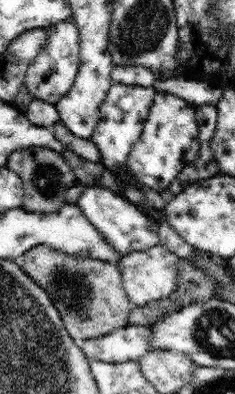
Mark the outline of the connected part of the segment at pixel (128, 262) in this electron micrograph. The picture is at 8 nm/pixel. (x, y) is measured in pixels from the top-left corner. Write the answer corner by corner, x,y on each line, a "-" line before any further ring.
161,244
152,246
146,255
139,251
132,251
128,255
121,256
117,266
132,307
144,307
148,303
158,302
160,299
170,297
178,288
179,264
180,258

